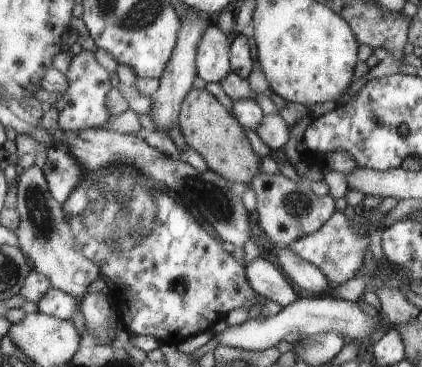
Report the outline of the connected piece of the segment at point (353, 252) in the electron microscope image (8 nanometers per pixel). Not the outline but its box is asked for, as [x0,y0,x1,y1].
[288,208,390,286]

